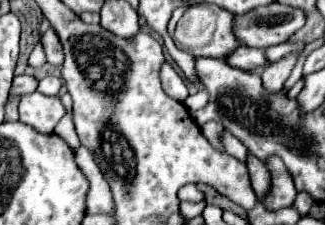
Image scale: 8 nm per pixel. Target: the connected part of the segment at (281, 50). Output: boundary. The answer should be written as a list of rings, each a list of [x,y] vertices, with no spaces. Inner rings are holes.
[[[283,43],[283,45],[275,45],[275,47],[267,49],[265,55],[267,55],[267,61],[273,63],[273,61],[277,61],[277,59],[281,59],[281,57],[293,53],[293,51],[301,51],[301,49],[303,49],[303,43],[297,43],[297,45],[293,45],[293,43]]]

